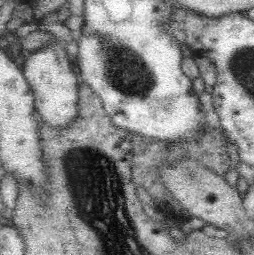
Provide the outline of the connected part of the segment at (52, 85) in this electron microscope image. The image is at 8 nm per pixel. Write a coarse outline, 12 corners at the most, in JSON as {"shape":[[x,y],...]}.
{"shape":[[56,42],[27,55],[23,73],[51,127],[80,116],[78,74]]}

